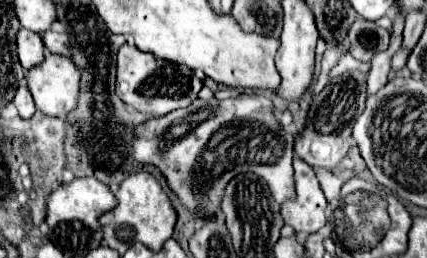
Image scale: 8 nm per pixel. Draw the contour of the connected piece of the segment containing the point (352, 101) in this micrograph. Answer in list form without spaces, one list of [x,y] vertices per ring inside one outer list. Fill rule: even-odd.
[[[343,72],[337,78],[333,78],[313,100],[309,118],[305,124],[305,130],[295,140],[295,152],[311,166],[319,166],[325,170],[333,170],[339,160],[349,150],[349,136],[355,120],[365,108],[365,86],[367,86],[367,74],[363,72]]]

